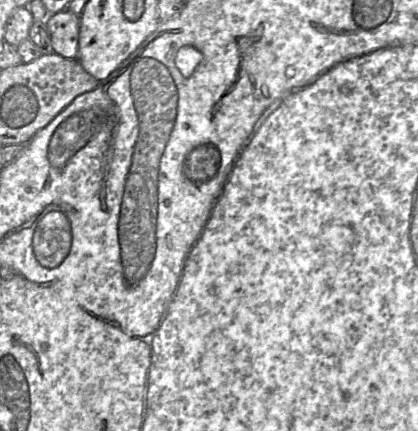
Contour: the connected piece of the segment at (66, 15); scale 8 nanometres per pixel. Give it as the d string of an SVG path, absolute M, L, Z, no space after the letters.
M63 10L48 14L46 25L54 53L68 59L77 59L80 16L69 10Z

